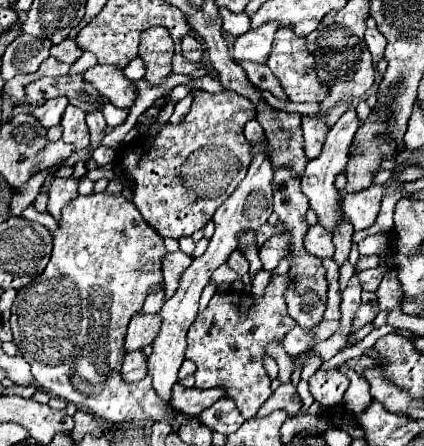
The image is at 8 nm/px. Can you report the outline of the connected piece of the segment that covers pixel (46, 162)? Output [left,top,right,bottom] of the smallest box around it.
[38,140,74,172]

